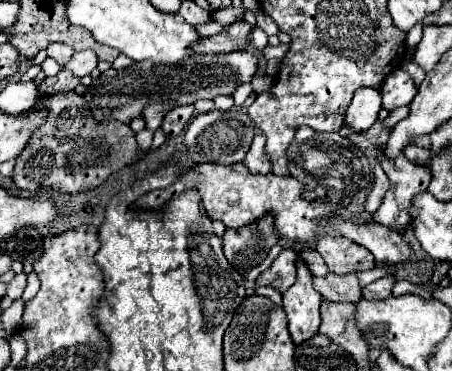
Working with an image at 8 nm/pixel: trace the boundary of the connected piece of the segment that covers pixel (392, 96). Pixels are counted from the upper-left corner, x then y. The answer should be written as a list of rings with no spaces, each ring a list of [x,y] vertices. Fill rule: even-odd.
[[[395,69],[385,81],[387,81],[387,85],[383,83],[381,95],[383,95],[383,107],[387,111],[393,111],[401,105],[409,105],[413,95],[417,93],[415,81],[403,69]]]

